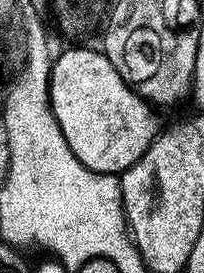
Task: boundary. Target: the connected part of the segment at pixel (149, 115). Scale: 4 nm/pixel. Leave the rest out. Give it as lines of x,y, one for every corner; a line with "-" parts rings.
84,44
77,50
64,50
55,55
50,76
50,104
54,118
58,120
58,128
62,128
62,136
66,136
66,144
90,168
99,174
115,174
117,176
134,165
150,148
158,133
156,127
157,111
148,99
135,94
118,76
114,64
99,49
87,50

